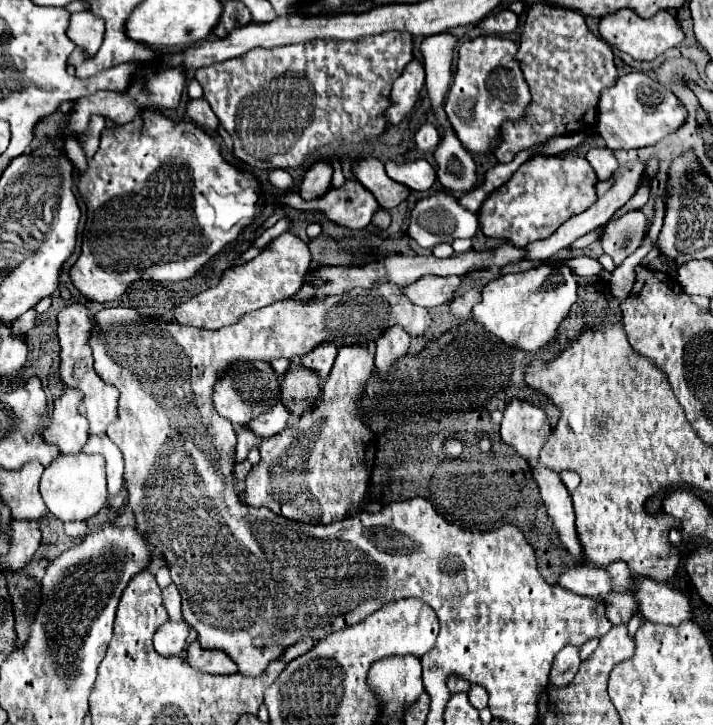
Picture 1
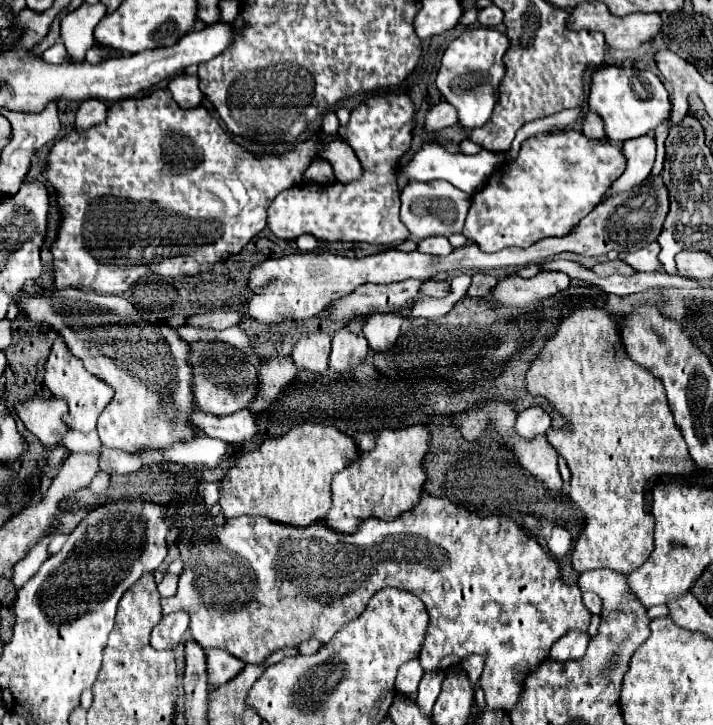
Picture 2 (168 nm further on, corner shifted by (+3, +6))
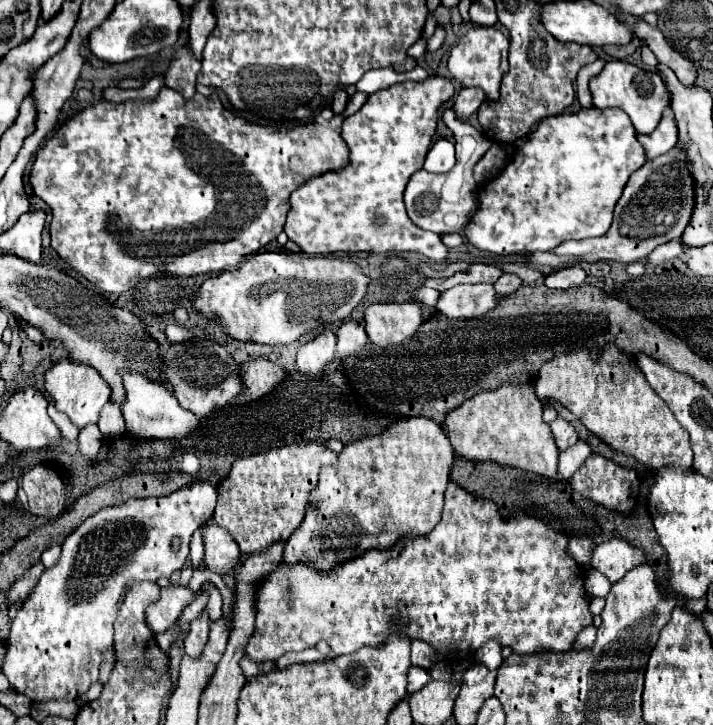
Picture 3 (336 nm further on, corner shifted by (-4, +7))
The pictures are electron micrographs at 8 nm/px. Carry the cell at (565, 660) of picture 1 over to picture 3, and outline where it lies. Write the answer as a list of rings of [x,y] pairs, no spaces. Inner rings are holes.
[[[587,626],[583,628],[577,638],[575,638],[575,644],[573,644],[573,650],[585,650],[585,648],[591,648],[593,642],[595,642],[595,626]]]

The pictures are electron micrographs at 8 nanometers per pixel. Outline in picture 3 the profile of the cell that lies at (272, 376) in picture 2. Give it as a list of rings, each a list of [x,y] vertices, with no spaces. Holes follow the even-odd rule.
[[[255,358],[243,364],[241,368],[245,380],[245,392],[233,400],[233,404],[247,404],[267,396],[285,376],[287,370],[273,364],[267,358]]]

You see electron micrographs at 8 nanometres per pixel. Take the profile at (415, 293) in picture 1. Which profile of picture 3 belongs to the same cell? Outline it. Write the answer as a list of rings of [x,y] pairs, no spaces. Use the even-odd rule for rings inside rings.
[[[459,284],[445,290],[435,306],[447,318],[475,318],[495,308],[497,300],[491,284]]]

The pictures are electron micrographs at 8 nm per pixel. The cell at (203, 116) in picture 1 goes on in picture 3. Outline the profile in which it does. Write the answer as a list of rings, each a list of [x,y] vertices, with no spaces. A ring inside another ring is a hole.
[[[183,46],[173,56],[173,62],[165,74],[165,86],[177,90],[183,98],[189,100],[195,96],[199,70],[201,62],[191,54],[189,46]]]

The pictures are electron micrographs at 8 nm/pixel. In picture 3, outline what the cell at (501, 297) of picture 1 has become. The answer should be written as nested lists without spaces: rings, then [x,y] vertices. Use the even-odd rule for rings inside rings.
[[[569,266],[563,270],[557,270],[549,276],[545,276],[545,286],[547,288],[559,288],[559,290],[567,290],[567,288],[577,288],[587,280],[587,274],[583,268],[579,266]]]

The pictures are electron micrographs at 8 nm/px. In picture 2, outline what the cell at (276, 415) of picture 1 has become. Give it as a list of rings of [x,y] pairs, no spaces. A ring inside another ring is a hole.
[[[240,409],[238,413],[226,417],[216,417],[204,411],[196,411],[192,413],[192,417],[188,417],[188,425],[200,429],[206,437],[214,437],[226,443],[248,441],[258,431],[256,419],[248,409]]]

